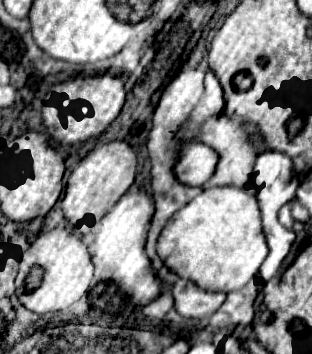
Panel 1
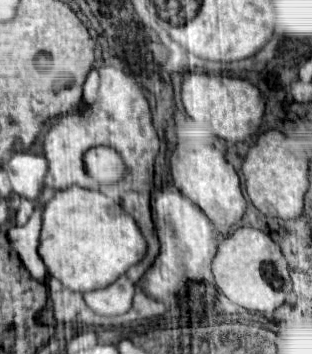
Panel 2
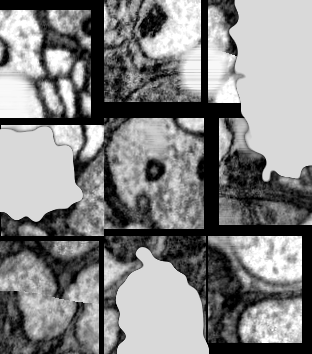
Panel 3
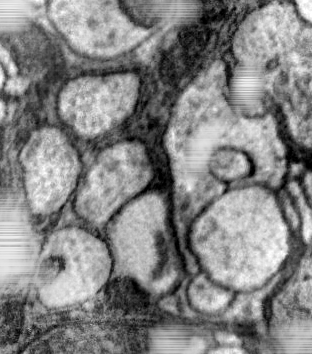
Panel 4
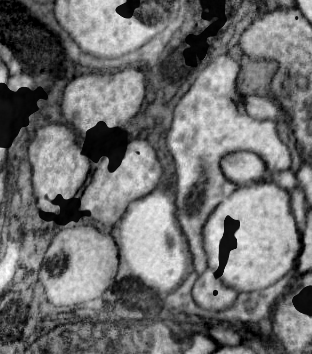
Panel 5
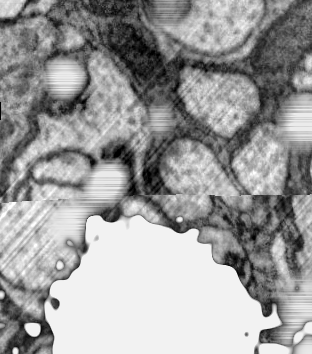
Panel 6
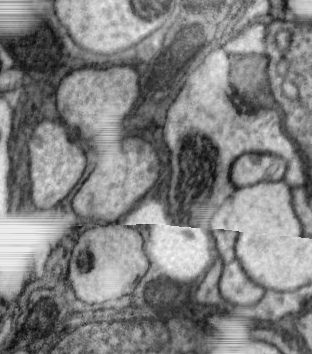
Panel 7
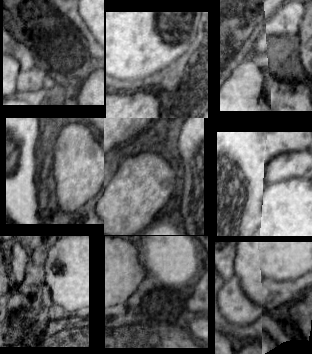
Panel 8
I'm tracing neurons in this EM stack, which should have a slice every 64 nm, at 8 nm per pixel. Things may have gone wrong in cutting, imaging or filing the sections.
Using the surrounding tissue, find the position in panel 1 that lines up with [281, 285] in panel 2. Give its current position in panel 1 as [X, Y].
[30, 285]

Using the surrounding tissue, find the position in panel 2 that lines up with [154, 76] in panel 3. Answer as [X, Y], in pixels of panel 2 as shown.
[265, 327]

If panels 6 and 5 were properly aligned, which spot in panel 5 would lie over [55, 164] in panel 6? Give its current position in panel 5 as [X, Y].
[271, 165]

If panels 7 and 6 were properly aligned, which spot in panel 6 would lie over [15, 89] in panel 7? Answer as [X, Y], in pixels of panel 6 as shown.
[296, 88]

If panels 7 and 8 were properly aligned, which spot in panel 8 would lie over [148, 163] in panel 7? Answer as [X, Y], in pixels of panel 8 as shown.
[159, 177]

